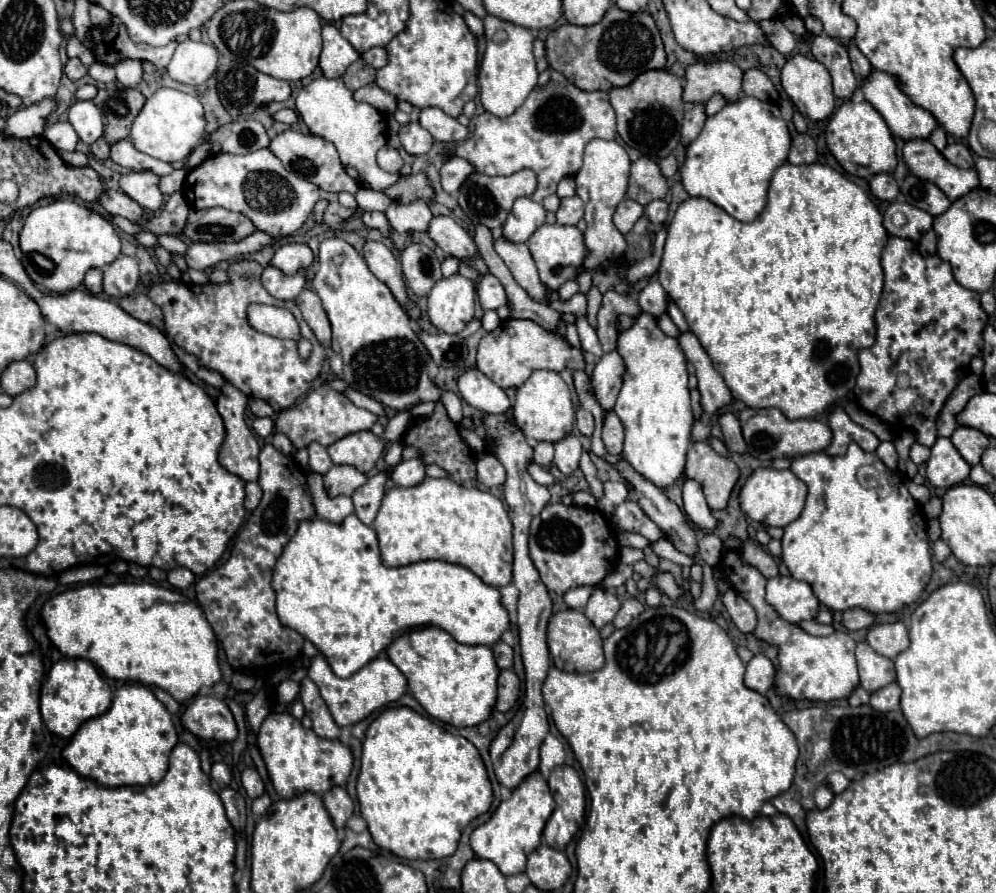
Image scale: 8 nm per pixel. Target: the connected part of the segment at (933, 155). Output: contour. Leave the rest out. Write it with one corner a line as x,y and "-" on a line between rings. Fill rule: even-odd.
910,139
902,149
904,161
912,175
924,177
938,185
950,201
980,185
976,169
960,169
944,159
944,155
928,139

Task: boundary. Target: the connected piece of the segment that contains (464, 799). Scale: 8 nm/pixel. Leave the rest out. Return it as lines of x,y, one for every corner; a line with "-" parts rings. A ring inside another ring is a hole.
388,707
372,721
362,749
358,803
378,847
402,859
444,859
456,851
462,829
492,805
492,785
478,749
462,735
444,731
410,707

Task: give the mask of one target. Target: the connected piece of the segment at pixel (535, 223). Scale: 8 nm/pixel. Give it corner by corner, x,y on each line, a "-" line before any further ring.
520,197
514,201
514,207
502,227
502,237
512,243
526,243
530,235
544,225
544,207
530,197

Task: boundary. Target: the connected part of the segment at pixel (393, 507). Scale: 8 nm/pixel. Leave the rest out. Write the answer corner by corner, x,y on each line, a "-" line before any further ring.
426,477
416,487
392,487
382,499
382,507
372,523
372,529
378,535
382,563
388,567
440,559
468,567
492,587
504,587
512,581
512,521
504,509
504,503
490,491
482,491
478,487
466,489
452,479
432,477

